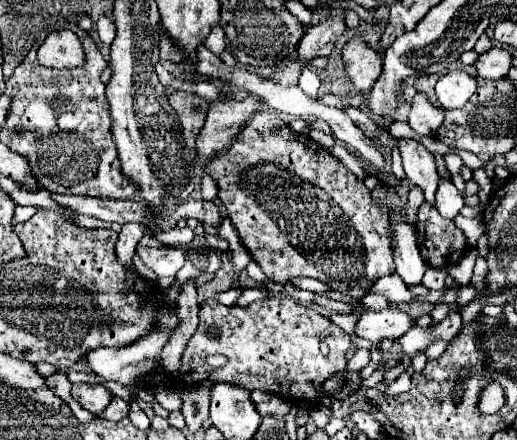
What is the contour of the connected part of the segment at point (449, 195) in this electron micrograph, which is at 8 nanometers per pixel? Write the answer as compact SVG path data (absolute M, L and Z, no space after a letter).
M440 177L438 191L436 191L436 209L438 209L438 213L446 219L454 219L462 207L464 207L464 199L458 193L458 189L454 187L454 183L450 179Z

